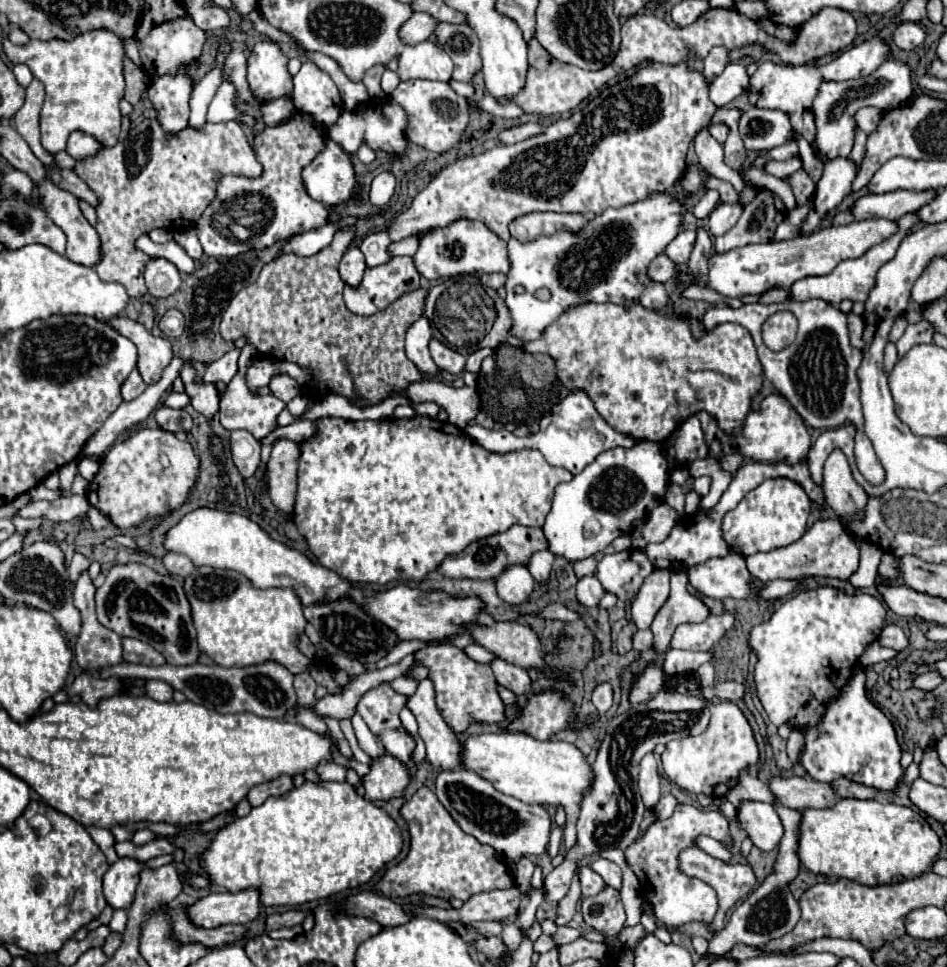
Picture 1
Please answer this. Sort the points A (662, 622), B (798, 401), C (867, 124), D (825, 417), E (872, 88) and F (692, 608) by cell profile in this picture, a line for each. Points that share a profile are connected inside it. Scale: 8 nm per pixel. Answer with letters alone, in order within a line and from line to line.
A F
B D
C
E

